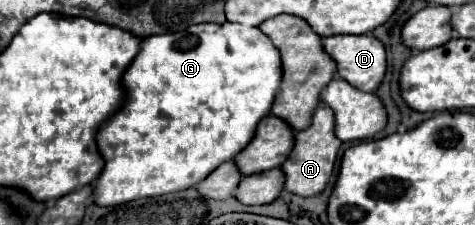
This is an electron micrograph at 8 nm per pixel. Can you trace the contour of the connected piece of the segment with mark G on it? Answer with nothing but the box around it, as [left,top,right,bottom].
[93,21,283,205]

